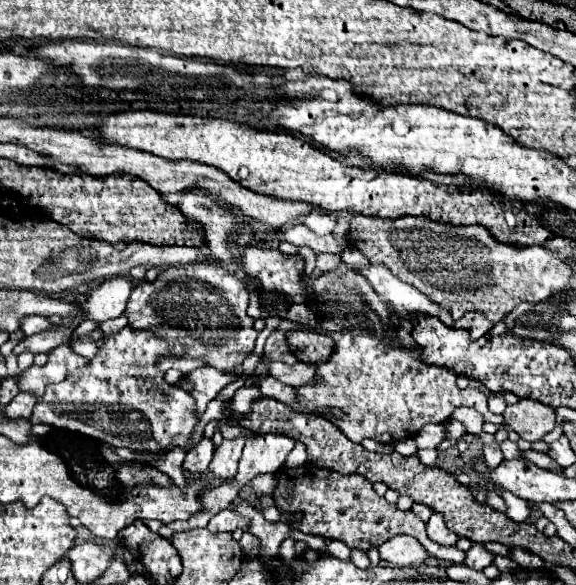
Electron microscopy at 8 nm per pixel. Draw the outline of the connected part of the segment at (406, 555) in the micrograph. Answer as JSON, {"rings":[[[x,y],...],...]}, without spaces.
{"rings":[[[396,535],[380,547],[380,559],[396,567],[416,567],[428,559],[426,551],[420,547],[418,539],[406,535]]]}

